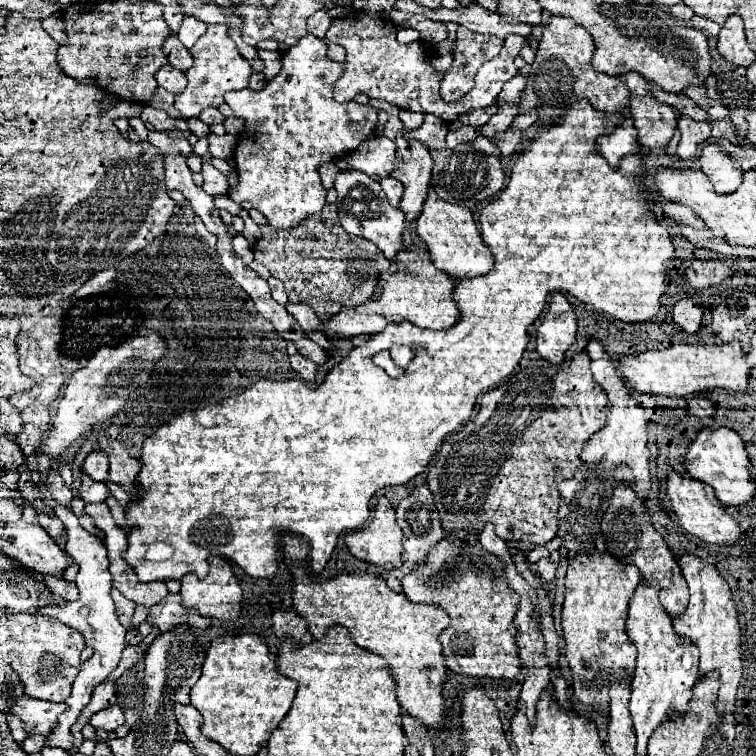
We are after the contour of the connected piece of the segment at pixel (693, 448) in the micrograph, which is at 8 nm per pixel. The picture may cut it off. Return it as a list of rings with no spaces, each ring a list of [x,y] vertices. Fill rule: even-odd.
[[[729,428],[701,430],[697,438],[689,444],[685,466],[691,478],[709,484],[715,490],[715,496],[723,506],[741,506],[755,496],[753,466],[745,452],[745,444],[735,430],[729,430]]]

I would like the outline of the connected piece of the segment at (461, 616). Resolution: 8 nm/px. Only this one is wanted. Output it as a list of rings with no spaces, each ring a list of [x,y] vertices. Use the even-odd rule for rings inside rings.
[[[439,540],[425,556],[425,562],[403,578],[401,586],[409,600],[437,604],[449,614],[451,624],[439,636],[445,666],[449,670],[489,678],[515,678],[519,674],[523,662],[517,648],[519,632],[513,626],[519,596],[507,584],[503,562],[495,554],[487,552],[479,542],[473,544],[465,540],[463,544],[451,544],[447,540]],[[447,564],[451,564],[453,574],[439,582],[431,580],[433,570],[447,568]]]

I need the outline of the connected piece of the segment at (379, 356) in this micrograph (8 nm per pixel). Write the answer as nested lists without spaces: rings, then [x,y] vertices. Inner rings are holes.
[[[383,350],[376,353],[372,360],[377,366],[383,368],[392,378],[398,378],[405,373],[403,368],[395,365],[390,356],[389,350]]]

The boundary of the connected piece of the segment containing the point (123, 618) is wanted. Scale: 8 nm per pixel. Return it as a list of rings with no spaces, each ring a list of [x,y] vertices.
[[[113,590],[111,596],[113,596],[113,602],[115,602],[115,612],[117,612],[117,618],[119,618],[121,626],[123,626],[127,632],[131,632],[131,630],[133,630],[131,616],[133,616],[133,612],[135,612],[135,602],[127,600],[119,590]]]

